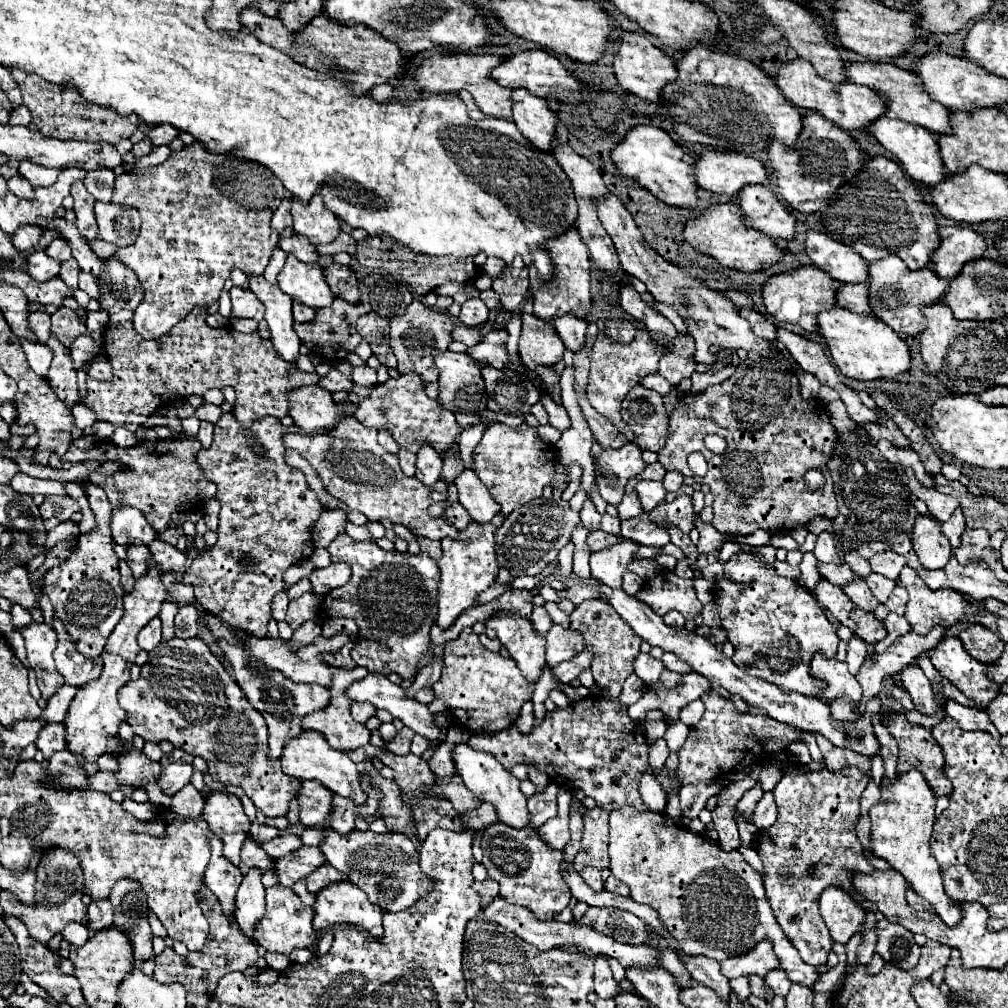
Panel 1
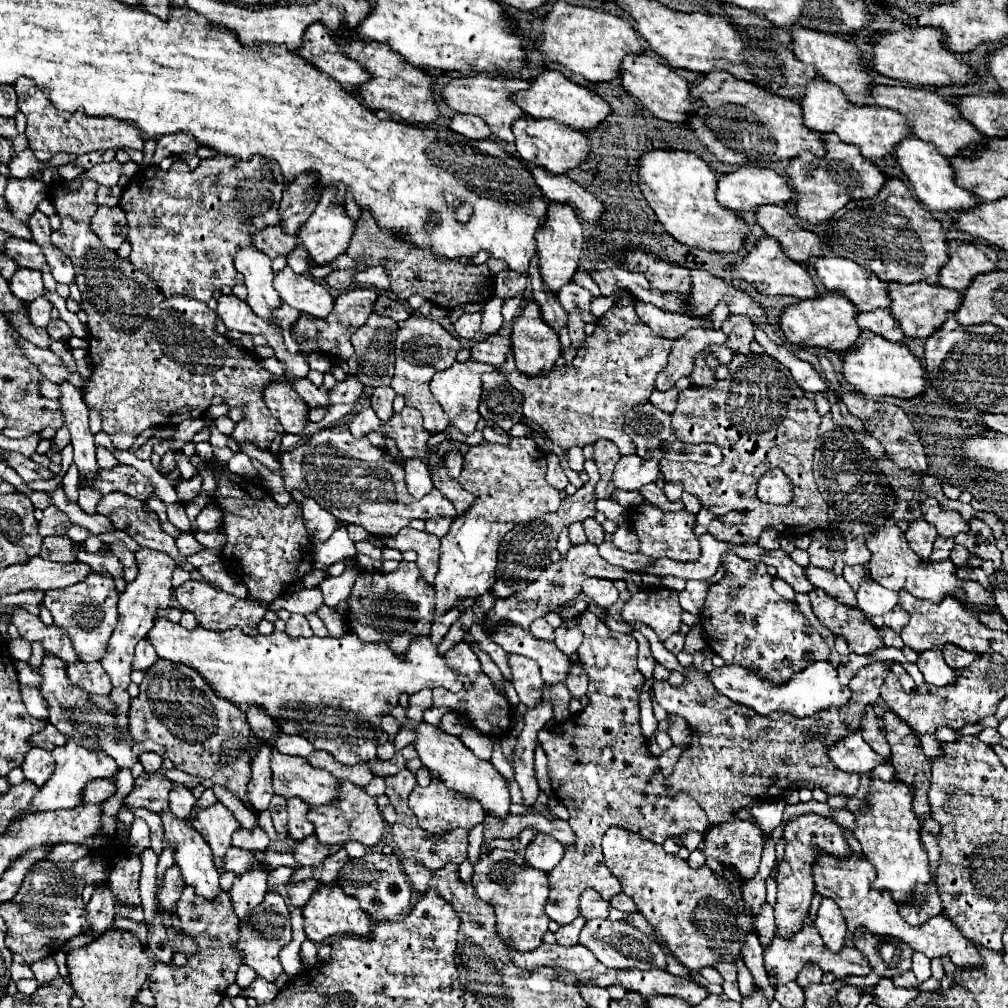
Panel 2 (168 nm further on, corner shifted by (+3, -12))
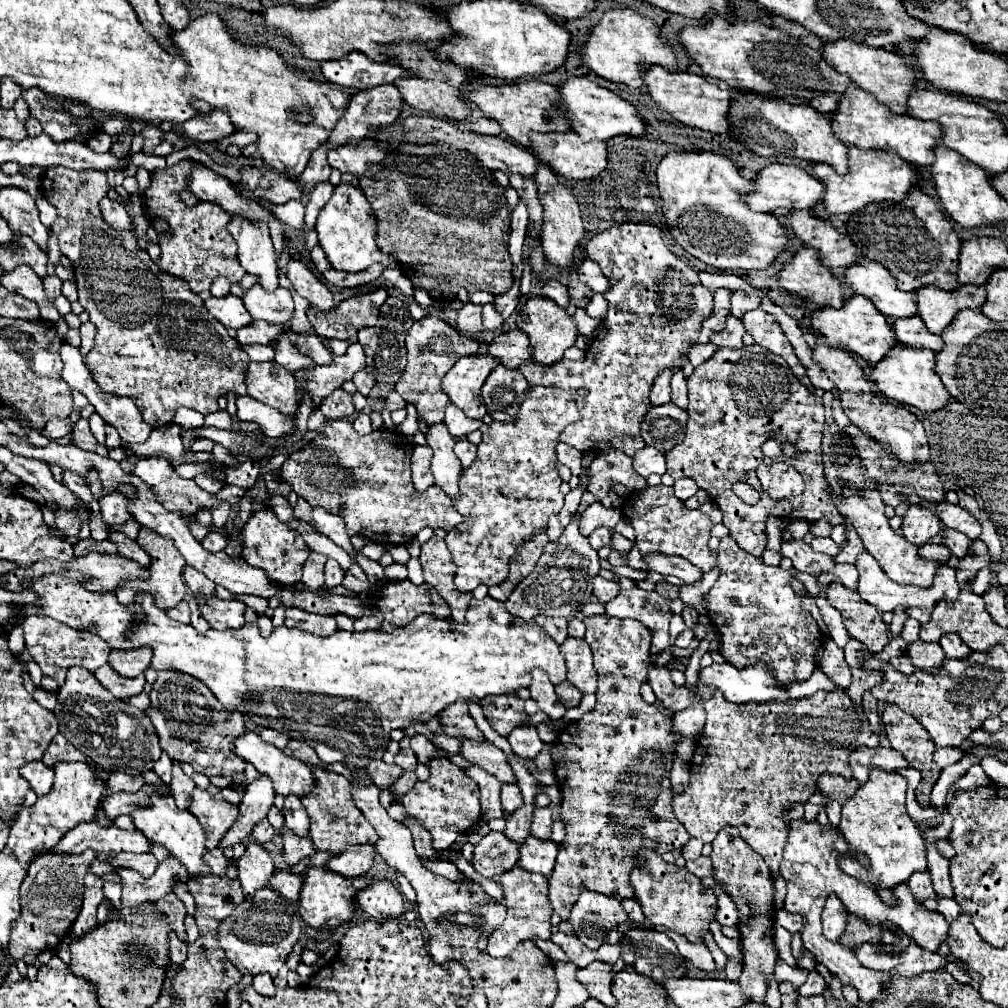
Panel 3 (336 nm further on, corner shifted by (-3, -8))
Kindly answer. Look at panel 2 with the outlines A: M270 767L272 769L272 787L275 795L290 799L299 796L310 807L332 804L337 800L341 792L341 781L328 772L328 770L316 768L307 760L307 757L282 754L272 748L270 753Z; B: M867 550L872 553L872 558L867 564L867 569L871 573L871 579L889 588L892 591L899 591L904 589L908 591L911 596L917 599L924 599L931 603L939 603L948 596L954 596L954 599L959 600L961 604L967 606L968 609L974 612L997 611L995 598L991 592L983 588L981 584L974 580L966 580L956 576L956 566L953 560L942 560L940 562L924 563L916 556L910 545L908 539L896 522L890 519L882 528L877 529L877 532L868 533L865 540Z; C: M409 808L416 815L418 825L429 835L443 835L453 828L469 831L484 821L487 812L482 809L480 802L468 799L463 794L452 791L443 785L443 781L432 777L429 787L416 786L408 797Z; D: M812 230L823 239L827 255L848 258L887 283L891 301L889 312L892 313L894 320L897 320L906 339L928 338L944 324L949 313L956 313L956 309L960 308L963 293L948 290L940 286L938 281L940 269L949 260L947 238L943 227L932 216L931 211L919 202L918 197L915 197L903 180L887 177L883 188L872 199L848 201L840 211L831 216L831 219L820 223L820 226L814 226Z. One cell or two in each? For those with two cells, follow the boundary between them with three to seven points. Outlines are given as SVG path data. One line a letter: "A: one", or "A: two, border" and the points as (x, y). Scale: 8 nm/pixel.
A: one
B: one
C: one
D: two, border (887, 283), (891, 280), (901, 283), (918, 280), (931, 284), (938, 283)

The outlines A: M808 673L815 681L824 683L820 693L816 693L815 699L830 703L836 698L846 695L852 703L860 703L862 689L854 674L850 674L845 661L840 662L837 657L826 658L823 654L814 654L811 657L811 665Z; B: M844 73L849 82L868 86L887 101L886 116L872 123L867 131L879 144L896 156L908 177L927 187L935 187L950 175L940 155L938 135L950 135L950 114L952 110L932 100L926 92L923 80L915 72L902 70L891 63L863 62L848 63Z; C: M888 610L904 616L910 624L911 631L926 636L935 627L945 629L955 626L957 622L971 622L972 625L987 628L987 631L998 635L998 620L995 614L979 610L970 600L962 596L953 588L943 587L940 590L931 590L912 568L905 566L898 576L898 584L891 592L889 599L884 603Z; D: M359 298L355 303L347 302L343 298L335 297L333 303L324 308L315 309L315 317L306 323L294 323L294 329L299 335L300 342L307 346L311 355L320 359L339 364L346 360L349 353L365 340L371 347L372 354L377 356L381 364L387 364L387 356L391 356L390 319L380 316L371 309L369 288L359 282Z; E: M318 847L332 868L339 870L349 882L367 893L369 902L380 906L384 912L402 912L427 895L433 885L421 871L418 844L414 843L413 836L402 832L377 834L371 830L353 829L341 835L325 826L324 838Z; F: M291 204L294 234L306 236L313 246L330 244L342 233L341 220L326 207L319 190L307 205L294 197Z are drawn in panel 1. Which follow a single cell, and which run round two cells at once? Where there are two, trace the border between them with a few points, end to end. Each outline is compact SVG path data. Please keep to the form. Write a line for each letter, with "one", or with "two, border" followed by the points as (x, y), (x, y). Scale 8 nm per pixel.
A: one
B: two, border (887, 114), (911, 124), (921, 125), (937, 135)
C: two, border (898, 582), (907, 592), (904, 615)
D: two, border (371, 311), (367, 311), (355, 323), (356, 332), (362, 339)
E: one
F: one

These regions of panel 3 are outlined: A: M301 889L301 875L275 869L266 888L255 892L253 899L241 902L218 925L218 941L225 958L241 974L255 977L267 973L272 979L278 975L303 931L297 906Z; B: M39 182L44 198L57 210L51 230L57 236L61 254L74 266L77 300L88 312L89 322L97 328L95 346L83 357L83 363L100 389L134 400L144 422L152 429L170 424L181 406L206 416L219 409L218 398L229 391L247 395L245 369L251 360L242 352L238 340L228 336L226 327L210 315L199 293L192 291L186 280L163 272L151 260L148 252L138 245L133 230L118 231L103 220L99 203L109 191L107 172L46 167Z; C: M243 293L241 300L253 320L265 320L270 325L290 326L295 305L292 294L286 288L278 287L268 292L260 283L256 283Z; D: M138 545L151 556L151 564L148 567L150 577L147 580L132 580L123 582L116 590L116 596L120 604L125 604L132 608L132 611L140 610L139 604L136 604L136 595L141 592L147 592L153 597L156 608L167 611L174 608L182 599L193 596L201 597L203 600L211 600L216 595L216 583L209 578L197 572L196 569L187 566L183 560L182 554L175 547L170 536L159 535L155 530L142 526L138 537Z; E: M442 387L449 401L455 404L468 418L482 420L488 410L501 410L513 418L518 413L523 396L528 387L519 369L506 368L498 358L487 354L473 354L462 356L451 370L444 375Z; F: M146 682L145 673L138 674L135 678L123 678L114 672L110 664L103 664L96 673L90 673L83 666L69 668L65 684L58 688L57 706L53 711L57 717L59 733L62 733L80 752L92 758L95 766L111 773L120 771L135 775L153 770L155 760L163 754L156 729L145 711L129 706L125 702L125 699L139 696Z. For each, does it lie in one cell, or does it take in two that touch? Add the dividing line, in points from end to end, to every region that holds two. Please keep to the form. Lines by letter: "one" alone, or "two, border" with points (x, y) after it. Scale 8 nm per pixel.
A: two, border (267, 887), (273, 889), (284, 899), (296, 903)
B: one
C: one
D: two, border (185, 564), (182, 568), (182, 577), (189, 593)
E: two, border (500, 362), (487, 376), (480, 389), (481, 397), (487, 410)
F: two, border (95, 673), (94, 676), (104, 687), (124, 701)

